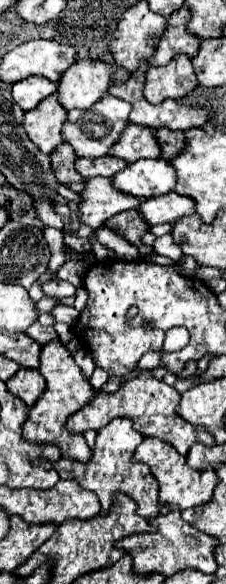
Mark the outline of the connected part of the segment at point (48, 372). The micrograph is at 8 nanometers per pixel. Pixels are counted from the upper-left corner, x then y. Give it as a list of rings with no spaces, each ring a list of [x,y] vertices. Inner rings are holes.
[[[51,340],[41,346],[39,362],[41,362],[39,372],[43,374],[47,388],[43,390],[43,394],[39,396],[35,406],[29,410],[29,416],[23,424],[23,438],[33,444],[55,444],[61,450],[63,458],[73,458],[77,462],[89,462],[91,450],[89,450],[85,438],[81,434],[69,434],[65,430],[65,422],[73,412],[83,408],[95,396],[95,392],[91,390],[83,372],[75,364],[73,356],[67,352],[67,348],[59,340]]]

